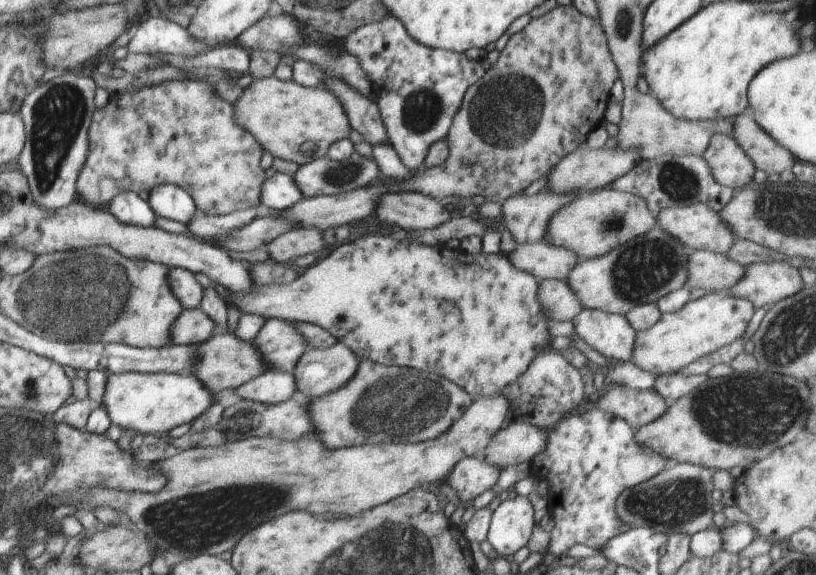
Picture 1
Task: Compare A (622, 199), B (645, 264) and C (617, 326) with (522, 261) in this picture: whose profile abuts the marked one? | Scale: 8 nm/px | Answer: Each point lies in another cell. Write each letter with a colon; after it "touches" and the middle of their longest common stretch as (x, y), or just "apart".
A: touches (562, 248)
B: touches (569, 271)
C: apart

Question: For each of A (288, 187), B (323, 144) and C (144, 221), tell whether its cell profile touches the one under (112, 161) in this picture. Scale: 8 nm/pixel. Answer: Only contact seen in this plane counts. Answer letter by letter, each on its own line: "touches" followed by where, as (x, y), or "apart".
A: touches (261, 192)
B: touches (244, 129)
C: touches (119, 192)

